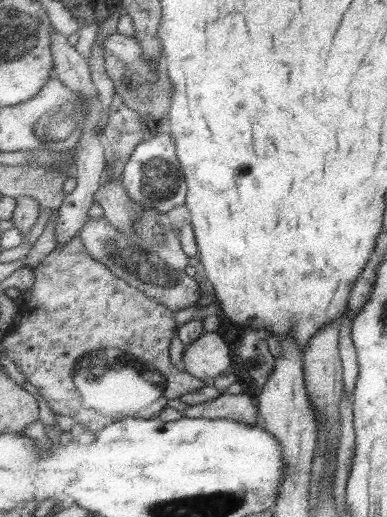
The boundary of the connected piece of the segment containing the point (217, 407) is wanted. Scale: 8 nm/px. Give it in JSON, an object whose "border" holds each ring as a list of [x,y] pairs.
{"border":[[[241,392],[236,395],[225,393],[215,397],[213,400],[186,406],[180,412],[180,417],[192,419],[229,419],[230,421],[237,421],[246,425],[259,423],[257,407],[252,405],[250,396]]]}

